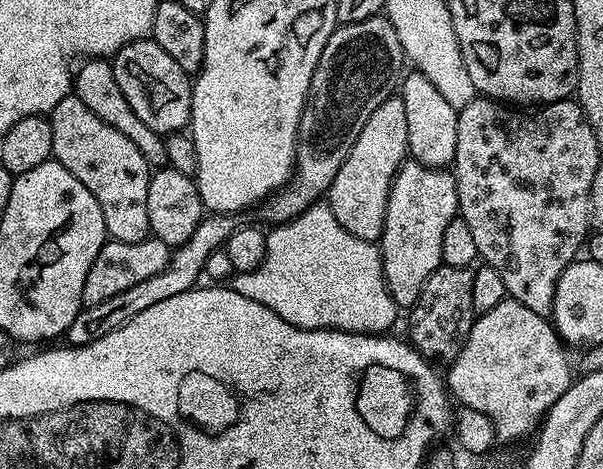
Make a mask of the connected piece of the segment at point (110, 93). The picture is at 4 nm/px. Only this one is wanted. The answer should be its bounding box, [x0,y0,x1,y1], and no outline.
[73,57,167,169]

